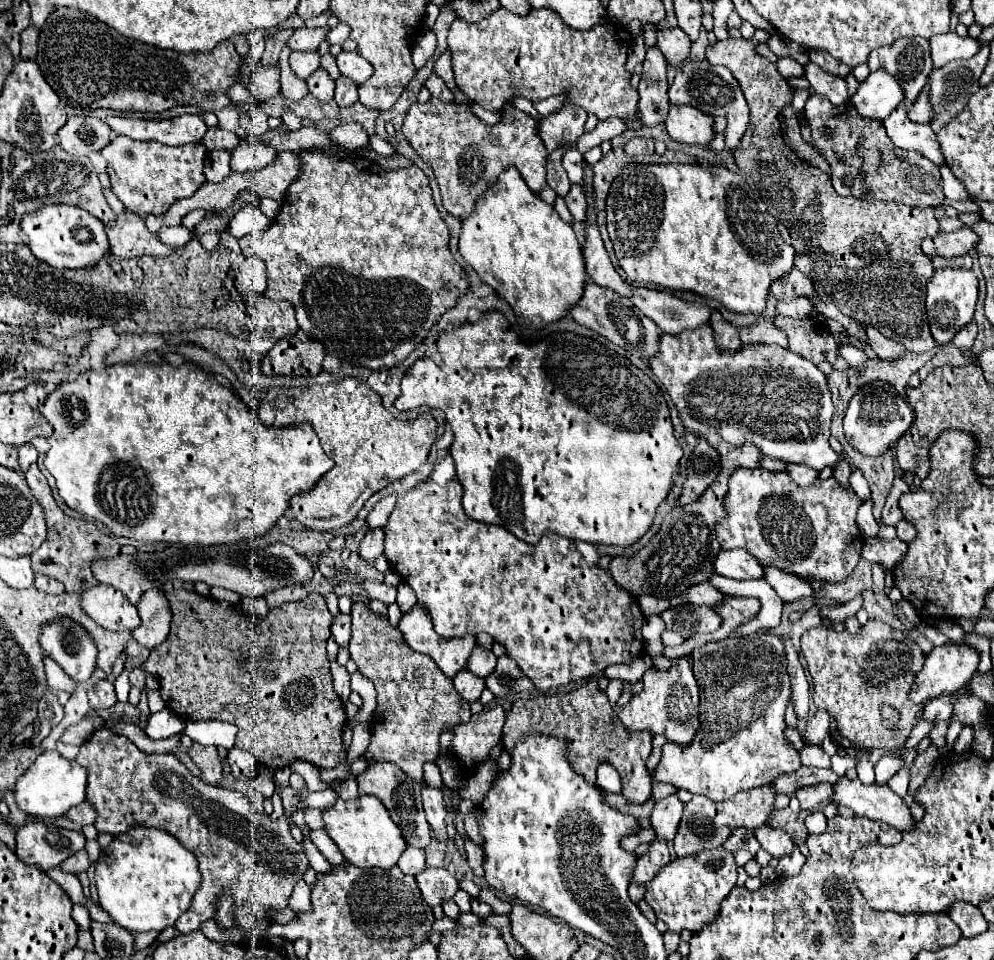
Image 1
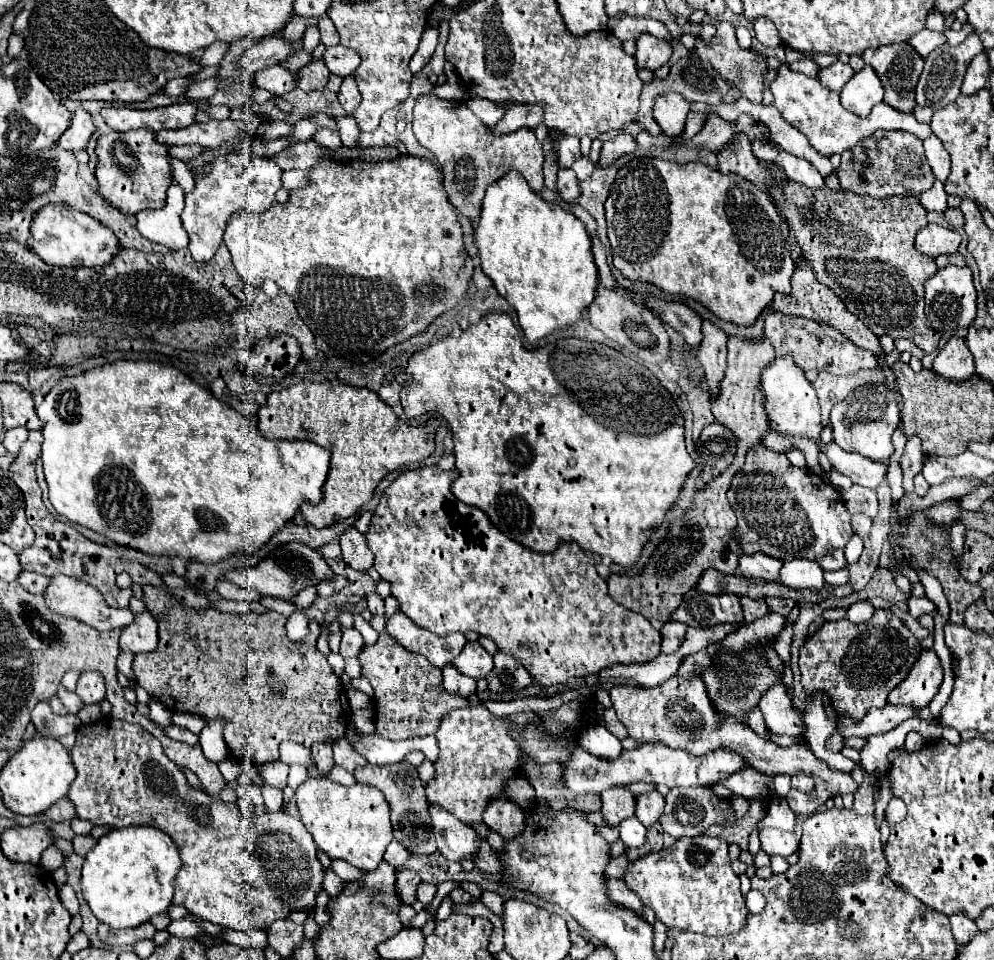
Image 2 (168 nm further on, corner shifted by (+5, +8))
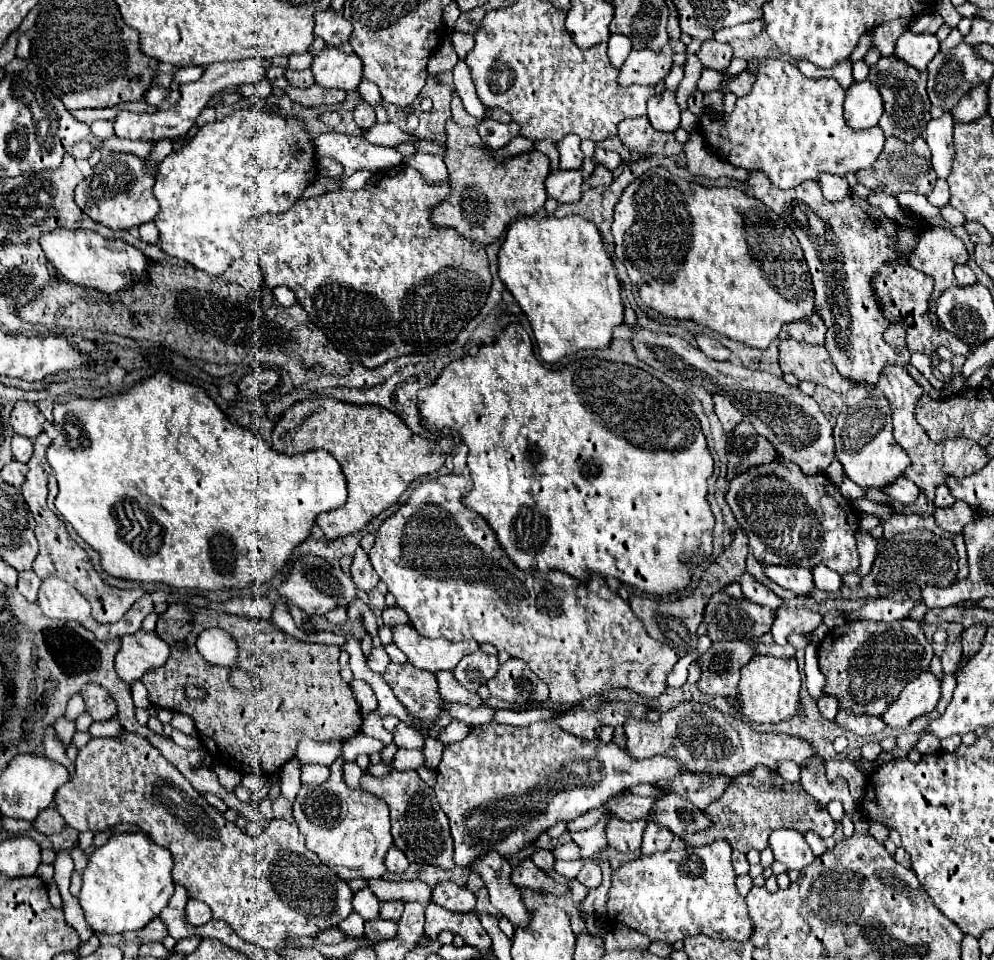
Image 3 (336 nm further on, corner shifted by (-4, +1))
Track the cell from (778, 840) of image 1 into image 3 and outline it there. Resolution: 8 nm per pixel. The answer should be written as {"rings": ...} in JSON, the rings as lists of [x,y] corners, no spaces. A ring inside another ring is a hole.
{"rings":[[[777,829],[771,833],[769,847],[775,855],[775,861],[787,865],[787,869],[801,871],[815,859],[809,843],[795,829]]]}

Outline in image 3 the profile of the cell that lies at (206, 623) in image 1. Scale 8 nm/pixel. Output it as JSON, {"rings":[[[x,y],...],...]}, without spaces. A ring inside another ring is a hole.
{"rings":[[[183,603],[169,605],[167,611],[159,615],[155,633],[171,647],[171,657],[163,667],[143,675],[149,701],[157,709],[163,707],[193,717],[201,743],[219,765],[233,767],[243,775],[275,775],[295,755],[295,745],[301,739],[309,737],[313,741],[345,741],[361,729],[363,719],[359,705],[351,687],[339,675],[337,647],[303,645],[295,637],[279,631],[271,621],[263,619],[261,623]],[[209,627],[227,631],[235,639],[239,649],[239,667],[247,673],[257,673],[261,679],[259,691],[239,691],[231,683],[231,667],[211,665],[201,657],[195,641],[199,633]],[[173,643],[185,643],[185,647],[181,649]],[[259,663],[263,665],[263,671],[255,669]],[[187,685],[203,687],[209,695],[201,701],[191,701],[183,693]]]}

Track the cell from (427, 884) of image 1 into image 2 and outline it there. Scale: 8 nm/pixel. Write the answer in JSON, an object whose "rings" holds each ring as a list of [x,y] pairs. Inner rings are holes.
{"rings":[[[408,868],[398,870],[398,894],[402,894],[402,902],[414,904],[416,902],[416,890],[420,886],[422,878]]]}

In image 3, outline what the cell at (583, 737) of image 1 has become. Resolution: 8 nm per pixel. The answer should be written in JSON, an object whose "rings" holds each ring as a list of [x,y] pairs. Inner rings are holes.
{"rings":[[[619,819],[611,821],[611,825],[607,827],[609,847],[613,847],[621,853],[639,853],[645,825],[647,825],[647,821],[643,821],[643,819],[633,821],[633,823],[627,823],[627,821],[623,823]]]}

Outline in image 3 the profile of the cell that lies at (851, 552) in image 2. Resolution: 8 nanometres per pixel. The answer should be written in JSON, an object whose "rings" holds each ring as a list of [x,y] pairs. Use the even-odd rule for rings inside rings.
{"rings":[[[825,565],[815,567],[815,569],[813,569],[813,577],[815,577],[817,589],[823,589],[823,591],[833,591],[833,593],[837,593],[839,587],[843,585],[843,583],[841,583],[841,575],[835,573],[835,571],[831,571],[831,569],[827,569]]]}

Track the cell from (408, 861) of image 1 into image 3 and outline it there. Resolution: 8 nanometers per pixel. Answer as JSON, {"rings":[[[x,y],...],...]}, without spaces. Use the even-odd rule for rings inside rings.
{"rings":[[[391,847],[385,855],[385,867],[387,867],[389,873],[403,873],[409,867],[409,861],[399,849]]]}

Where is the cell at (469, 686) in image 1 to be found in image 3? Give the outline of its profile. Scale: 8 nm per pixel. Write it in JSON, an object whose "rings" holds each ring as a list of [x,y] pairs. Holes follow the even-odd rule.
{"rings":[[[439,671],[439,673],[435,673],[435,677],[437,677],[437,685],[439,685],[437,691],[439,691],[441,699],[445,699],[445,701],[455,701],[455,703],[467,703],[467,705],[471,705],[471,707],[483,705],[481,697],[479,697],[477,693],[467,693],[467,689],[463,689],[463,687],[455,681],[455,677],[453,677],[451,671]]]}

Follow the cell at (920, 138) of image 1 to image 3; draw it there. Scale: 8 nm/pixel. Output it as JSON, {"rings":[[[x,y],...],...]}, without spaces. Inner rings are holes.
{"rings":[[[751,57],[747,61],[747,71],[751,71],[755,75],[755,81],[751,85],[751,91],[743,97],[737,99],[735,103],[735,109],[731,111],[731,117],[729,113],[713,113],[713,111],[703,111],[699,123],[697,123],[697,129],[699,133],[703,135],[705,139],[705,145],[711,153],[715,153],[717,157],[725,159],[727,163],[731,163],[733,167],[743,167],[747,171],[761,171],[767,175],[767,179],[777,185],[779,189],[793,189],[797,187],[801,181],[819,181],[819,175],[821,173],[833,173],[833,175],[839,175],[839,177],[845,177],[847,173],[857,173],[859,169],[867,169],[873,165],[873,161],[879,157],[881,149],[883,149],[883,131],[879,127],[873,127],[873,129],[867,129],[867,131],[853,131],[851,127],[845,125],[845,119],[843,119],[843,95],[845,95],[845,89],[835,81],[835,79],[809,79],[805,75],[801,75],[801,71],[797,69],[797,65],[793,65],[793,61],[787,61],[787,59],[771,59],[771,57]]]}

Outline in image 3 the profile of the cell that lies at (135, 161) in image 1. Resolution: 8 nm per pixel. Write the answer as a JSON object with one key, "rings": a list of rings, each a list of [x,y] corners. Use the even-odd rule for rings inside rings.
{"rings":[[[105,153],[93,171],[93,177],[85,177],[75,187],[75,203],[85,215],[109,229],[131,229],[153,221],[157,213],[155,197],[151,193],[155,171],[145,173],[143,159],[125,153]]]}

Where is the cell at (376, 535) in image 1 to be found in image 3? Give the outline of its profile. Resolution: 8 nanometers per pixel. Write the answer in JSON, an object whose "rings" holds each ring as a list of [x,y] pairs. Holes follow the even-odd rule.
{"rings":[[[359,547],[359,549],[355,551],[355,555],[353,555],[351,577],[353,577],[353,581],[355,581],[355,587],[361,589],[361,591],[365,591],[365,593],[371,591],[371,589],[375,589],[377,583],[379,583],[379,575],[375,573],[375,569],[373,569],[367,553],[365,553],[361,547]]]}

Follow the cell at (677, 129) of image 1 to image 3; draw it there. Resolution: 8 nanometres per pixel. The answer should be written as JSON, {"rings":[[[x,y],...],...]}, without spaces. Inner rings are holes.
{"rings":[[[663,91],[661,95],[653,95],[647,101],[647,117],[657,131],[675,131],[679,127],[681,111],[675,103],[675,93]]]}

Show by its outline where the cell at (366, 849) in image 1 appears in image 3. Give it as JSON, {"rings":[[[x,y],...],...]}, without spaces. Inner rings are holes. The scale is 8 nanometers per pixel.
{"rings":[[[341,757],[331,765],[331,779],[313,787],[301,785],[293,801],[293,819],[299,833],[305,837],[305,845],[313,851],[323,865],[333,869],[341,879],[379,879],[385,875],[383,857],[393,845],[389,809],[379,797],[349,789],[343,785]]]}

